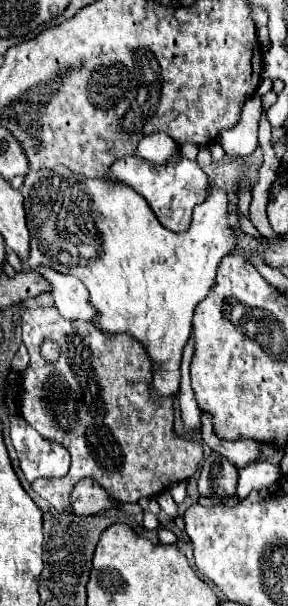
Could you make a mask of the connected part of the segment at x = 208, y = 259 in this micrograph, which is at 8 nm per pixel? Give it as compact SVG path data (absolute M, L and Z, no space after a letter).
M58 165L56 169L30 169L26 179L24 179L24 185L20 187L20 193L24 195L24 209L26 209L26 221L28 221L28 229L30 229L30 259L28 259L28 267L36 269L36 267L50 267L50 269L56 269L58 273L64 273L64 275L74 275L78 277L86 289L90 291L90 301L92 305L98 309L98 321L96 321L96 327L104 333L124 333L128 331L134 339L138 339L148 355L152 357L152 363L154 363L154 397L160 399L160 397L174 397L178 393L178 387L180 387L180 359L182 359L182 349L190 337L190 331L192 331L192 315L194 315L194 309L196 305L210 293L212 285L214 285L214 275L216 275L216 269L218 269L218 263L224 255L232 253L234 249L238 249L236 245L236 237L232 237L232 225L228 223L228 193L224 189L212 189L212 193L208 195L208 199L198 205L194 209L194 219L190 223L190 229L188 233L174 233L170 229L166 229L164 225L160 225L158 217L154 215L154 211L150 209L148 201L136 193L132 187L124 185L124 183L116 183L112 179L88 179L88 177L80 177L76 173L72 173L70 169L64 169L62 165Z

